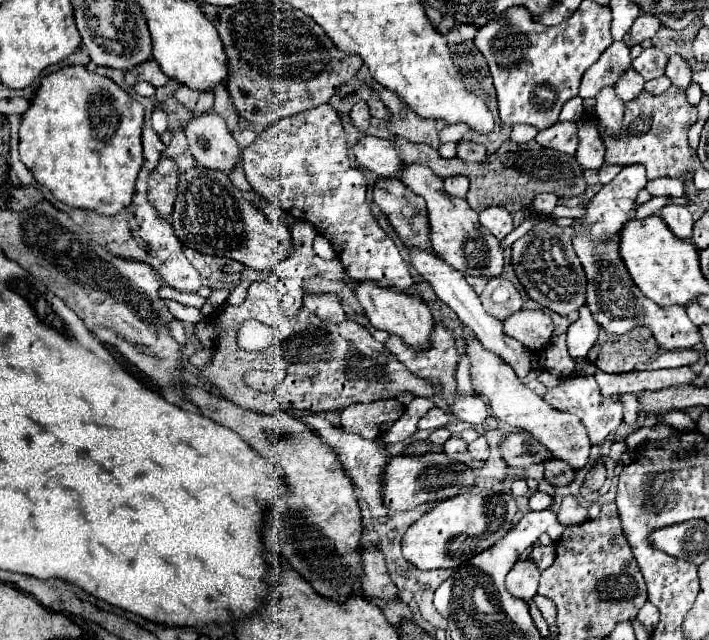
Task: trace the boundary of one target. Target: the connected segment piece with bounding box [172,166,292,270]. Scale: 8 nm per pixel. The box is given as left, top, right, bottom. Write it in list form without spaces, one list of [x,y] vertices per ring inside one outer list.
[[[202,166],[182,172],[178,182],[178,198],[172,212],[172,228],[184,246],[202,254],[224,256],[242,262],[252,270],[262,270],[262,260],[268,262],[268,248],[276,256],[284,258],[292,246],[290,230],[282,222],[270,222],[242,196],[228,176]]]

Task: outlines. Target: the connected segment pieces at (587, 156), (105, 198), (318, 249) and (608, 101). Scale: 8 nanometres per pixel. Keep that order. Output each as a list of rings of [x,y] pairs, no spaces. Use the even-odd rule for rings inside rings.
[[[590,116],[578,122],[578,150],[576,160],[582,168],[598,170],[604,164],[604,142]]]
[[[66,66],[48,74],[20,124],[20,160],[34,174],[36,182],[46,186],[60,202],[72,208],[94,210],[104,216],[116,216],[136,192],[136,178],[142,168],[142,124],[144,108],[130,98],[110,78],[88,72],[84,66]]]
[[[320,234],[314,238],[314,252],[316,252],[322,260],[332,260],[332,258],[336,256],[332,244],[330,244],[324,236],[320,236]]]
[[[606,86],[606,90],[600,90],[596,94],[596,114],[600,118],[600,124],[612,132],[618,134],[622,128],[622,114],[624,114],[624,102],[616,96],[614,88]]]

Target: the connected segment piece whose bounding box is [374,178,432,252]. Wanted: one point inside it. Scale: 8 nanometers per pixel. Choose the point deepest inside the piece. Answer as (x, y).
(406, 211)

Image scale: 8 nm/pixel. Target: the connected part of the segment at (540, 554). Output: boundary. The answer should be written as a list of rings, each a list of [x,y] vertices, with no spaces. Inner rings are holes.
[[[550,544],[550,546],[536,546],[532,552],[530,552],[530,560],[538,564],[540,570],[546,570],[548,566],[552,566],[556,558],[556,546]]]

